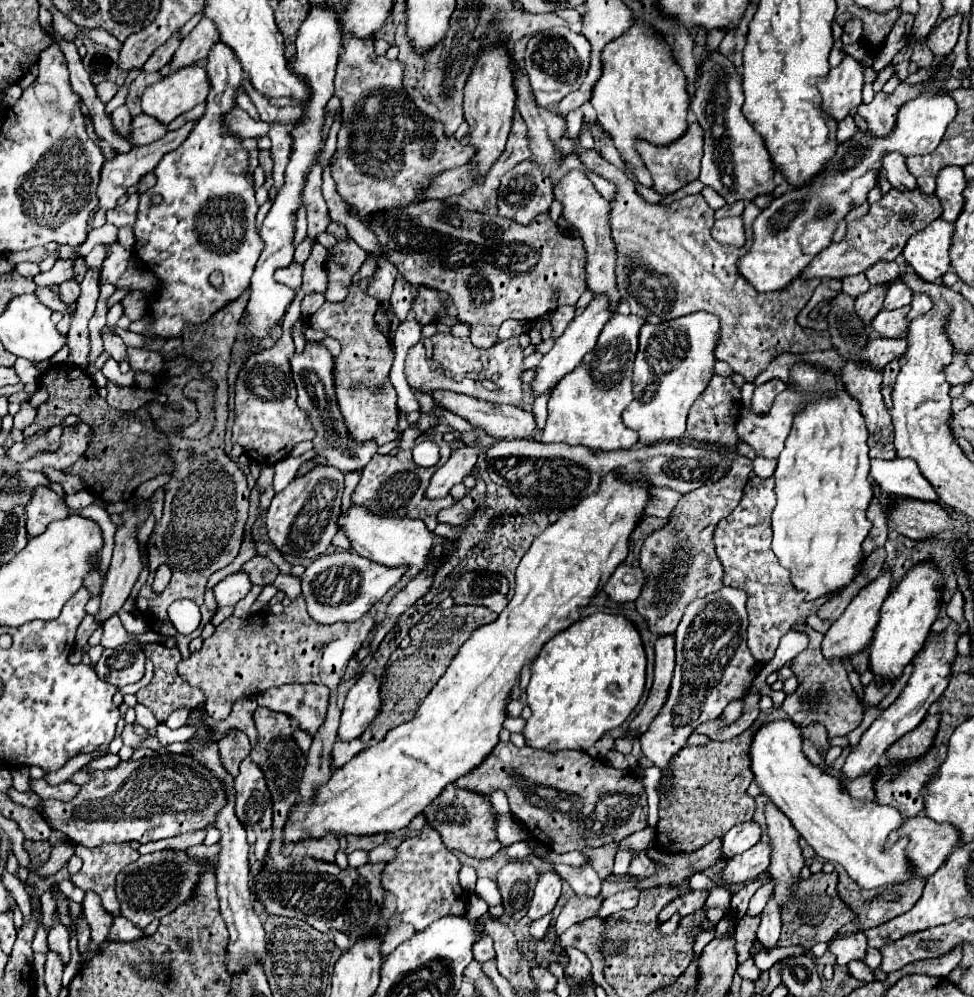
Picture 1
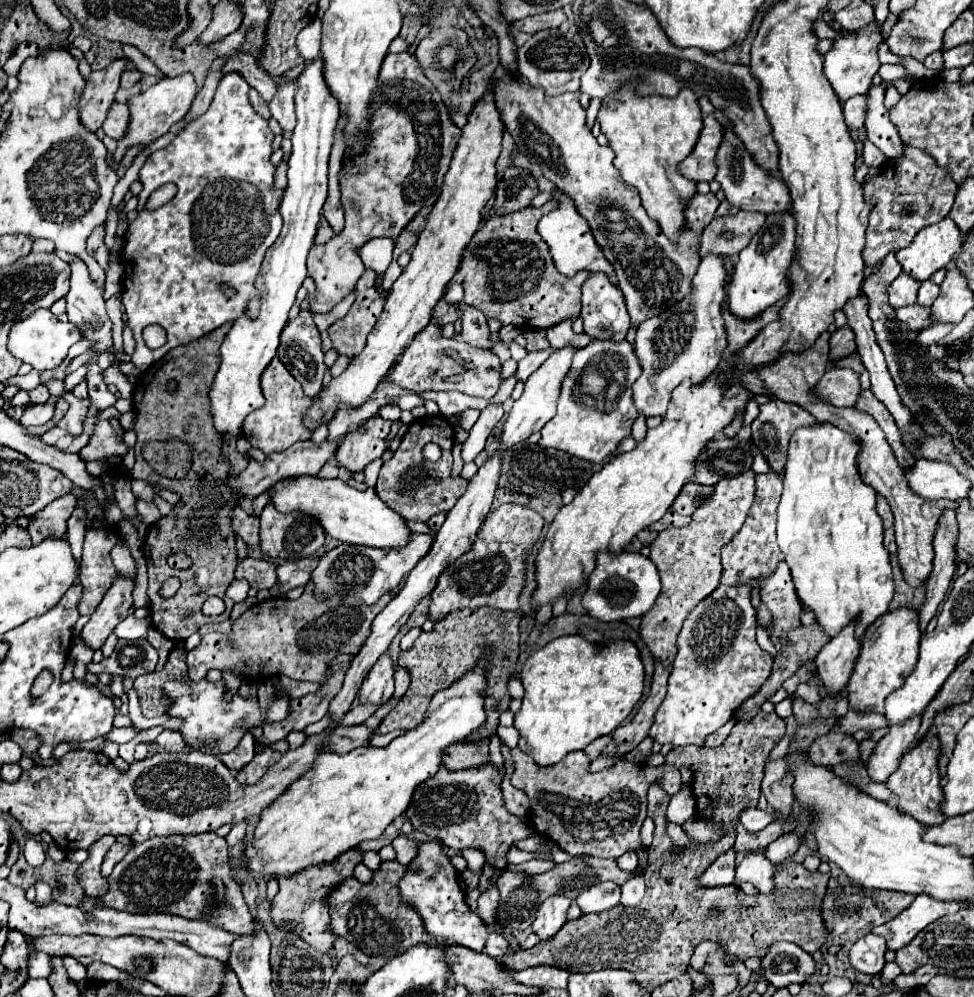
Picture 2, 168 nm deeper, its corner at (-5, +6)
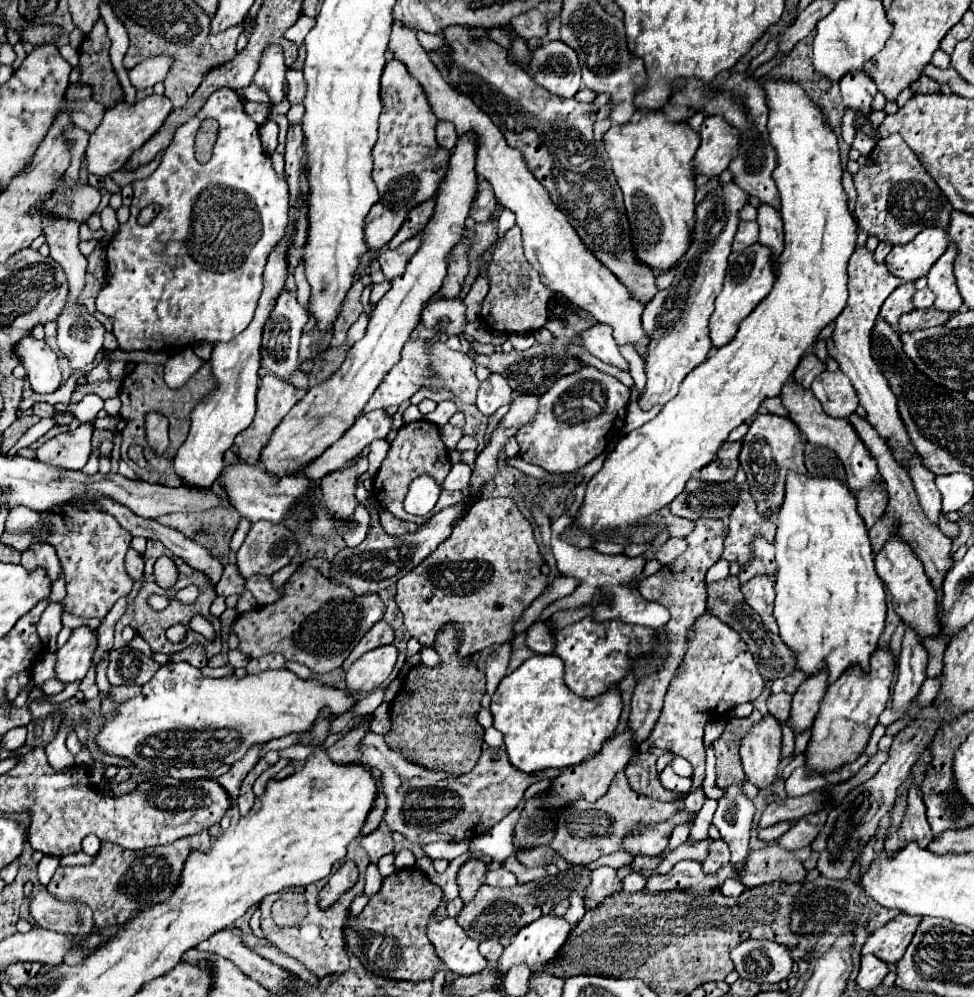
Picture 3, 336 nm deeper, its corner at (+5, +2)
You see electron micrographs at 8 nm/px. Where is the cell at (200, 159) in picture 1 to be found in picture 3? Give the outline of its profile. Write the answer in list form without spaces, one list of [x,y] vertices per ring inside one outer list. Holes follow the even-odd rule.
[[[221,88],[215,90],[209,100],[205,102],[205,106],[201,108],[201,112],[197,114],[195,120],[185,122],[183,126],[177,128],[173,142],[165,148],[161,162],[157,166],[157,170],[143,180],[135,180],[133,184],[133,202],[131,202],[131,218],[119,228],[117,236],[109,242],[107,246],[107,284],[103,286],[103,290],[97,296],[97,310],[103,312],[105,316],[113,316],[113,334],[119,340],[119,348],[125,352],[133,352],[133,350],[153,350],[153,352],[161,352],[163,346],[171,346],[171,348],[179,348],[179,346],[191,346],[195,342],[229,342],[231,338],[239,336],[249,322],[253,320],[253,312],[257,306],[257,300],[261,296],[263,284],[261,284],[261,272],[263,266],[267,262],[269,252],[273,250],[273,246],[285,236],[285,228],[289,224],[289,188],[287,182],[275,174],[273,164],[269,160],[269,156],[263,152],[261,140],[259,140],[259,126],[251,120],[249,114],[245,114],[243,110],[243,100],[239,98],[239,94],[235,90],[229,88]],[[205,118],[215,118],[219,122],[219,134],[217,134],[217,142],[213,146],[213,156],[207,164],[201,164],[195,160],[193,156],[193,142],[195,142],[195,134],[197,134],[197,122],[205,120]],[[149,204],[159,204],[161,210],[159,214],[147,224],[147,226],[139,226],[137,224],[137,214],[141,208],[149,206]]]

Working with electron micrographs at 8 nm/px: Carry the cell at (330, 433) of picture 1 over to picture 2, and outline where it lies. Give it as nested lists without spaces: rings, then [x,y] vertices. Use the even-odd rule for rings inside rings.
[[[301,310],[293,320],[289,320],[279,336],[279,348],[277,348],[277,358],[285,364],[285,368],[295,376],[295,380],[301,382],[303,390],[307,396],[317,396],[321,386],[323,386],[323,374],[327,370],[325,362],[323,362],[323,352],[321,352],[321,338],[319,338],[319,330],[313,322],[311,312]]]

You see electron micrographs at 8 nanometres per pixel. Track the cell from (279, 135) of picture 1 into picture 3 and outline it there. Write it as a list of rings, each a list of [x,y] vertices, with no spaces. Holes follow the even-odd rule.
[[[267,46],[253,82],[255,82],[255,86],[259,86],[263,92],[269,94],[273,104],[279,104],[285,98],[287,72],[289,72],[289,68],[285,66],[281,48],[279,46]]]

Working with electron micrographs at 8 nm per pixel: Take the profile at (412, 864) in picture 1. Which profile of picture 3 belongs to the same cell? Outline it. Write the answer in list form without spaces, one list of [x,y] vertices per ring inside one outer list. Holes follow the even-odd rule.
[[[431,914],[427,920],[427,936],[435,946],[439,958],[451,972],[459,976],[469,976],[485,970],[487,962],[477,950],[479,942],[465,936],[465,930],[457,926],[455,918],[437,920],[435,914]]]

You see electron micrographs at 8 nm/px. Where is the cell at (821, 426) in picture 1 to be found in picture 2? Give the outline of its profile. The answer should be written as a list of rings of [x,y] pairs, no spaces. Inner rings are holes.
[[[833,424],[795,430],[783,474],[785,490],[777,510],[777,542],[791,568],[795,592],[803,606],[815,614],[817,624],[829,638],[835,638],[851,622],[857,622],[855,638],[861,638],[867,626],[881,614],[887,614],[889,602],[893,600],[893,570],[889,552],[883,546],[881,518],[875,512],[875,490],[859,476],[857,452],[859,444],[855,444],[855,438]]]

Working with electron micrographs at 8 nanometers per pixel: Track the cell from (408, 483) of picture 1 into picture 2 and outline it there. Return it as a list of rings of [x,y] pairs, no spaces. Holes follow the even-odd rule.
[[[423,416],[413,420],[405,436],[401,438],[401,446],[397,448],[393,458],[381,466],[379,480],[375,486],[379,498],[385,504],[389,504],[397,514],[401,514],[405,520],[427,522],[433,514],[441,512],[447,514],[467,490],[467,480],[451,474],[453,468],[451,448],[453,448],[453,426],[447,418]],[[427,442],[439,444],[441,458],[437,462],[429,462],[427,458],[423,458],[423,446]]]

